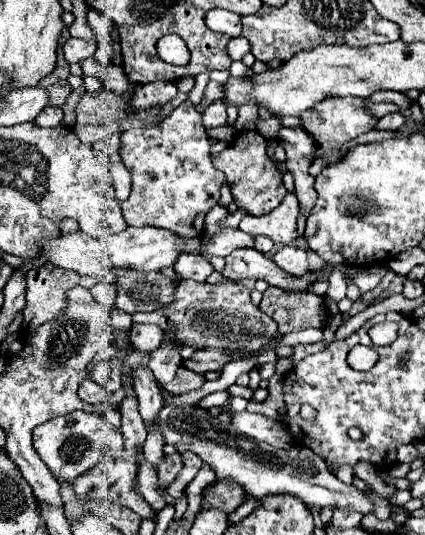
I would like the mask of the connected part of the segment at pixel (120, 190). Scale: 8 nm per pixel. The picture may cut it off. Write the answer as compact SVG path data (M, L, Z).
M113 153L110 158L110 175L115 187L115 197L119 203L123 203L131 191L132 176L124 166L118 153Z

